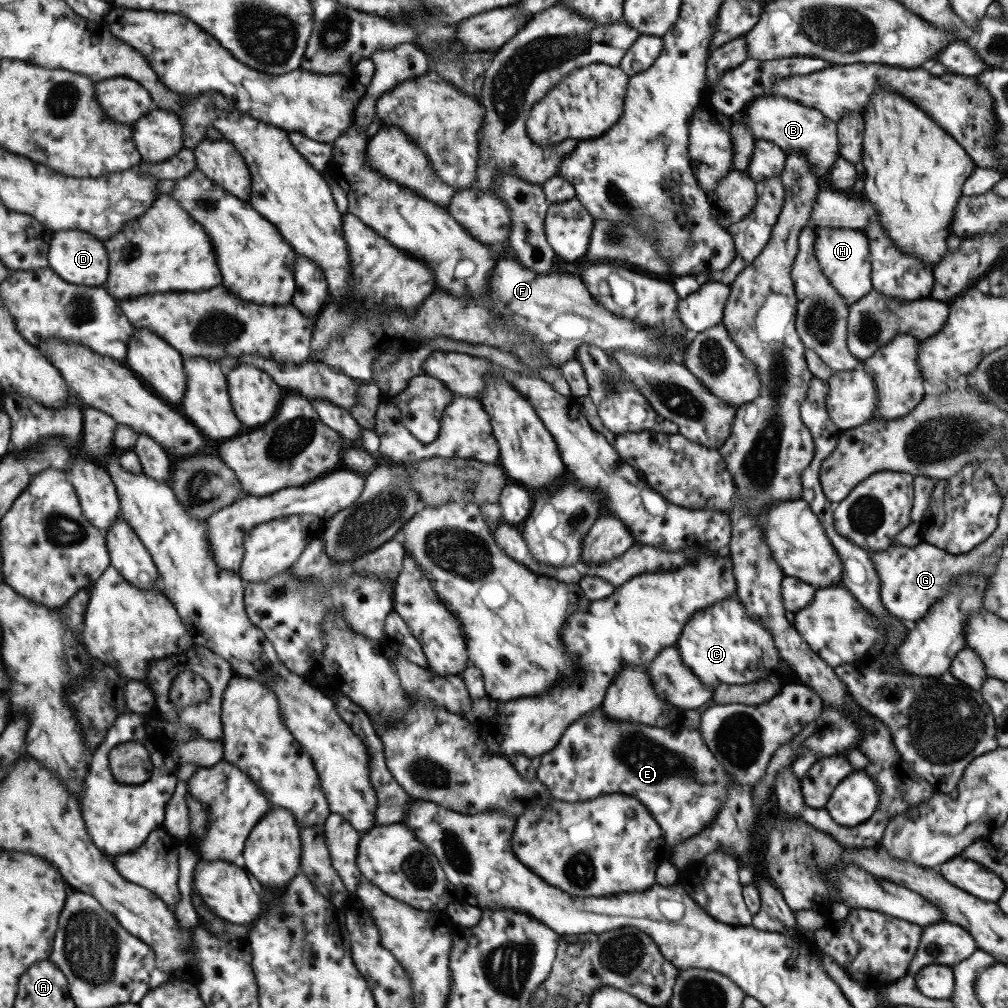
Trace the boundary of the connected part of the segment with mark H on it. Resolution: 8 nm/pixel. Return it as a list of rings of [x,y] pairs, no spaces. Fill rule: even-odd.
[[[825,227],[814,230],[814,257],[830,285],[839,293],[845,304],[853,304],[871,289],[868,242],[864,233],[850,228]]]

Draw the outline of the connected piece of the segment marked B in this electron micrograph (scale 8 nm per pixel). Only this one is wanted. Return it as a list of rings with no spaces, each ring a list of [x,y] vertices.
[[[762,95],[752,99],[744,108],[742,123],[754,140],[766,140],[775,144],[785,154],[787,151],[803,151],[809,168],[820,178],[838,157],[836,122],[829,120],[814,108],[809,108],[784,96]]]

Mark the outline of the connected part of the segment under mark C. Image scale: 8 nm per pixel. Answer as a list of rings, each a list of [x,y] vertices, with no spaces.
[[[732,594],[707,608],[694,612],[683,625],[676,641],[681,662],[705,685],[749,684],[776,672],[777,651],[770,632],[750,619],[746,608]]]

